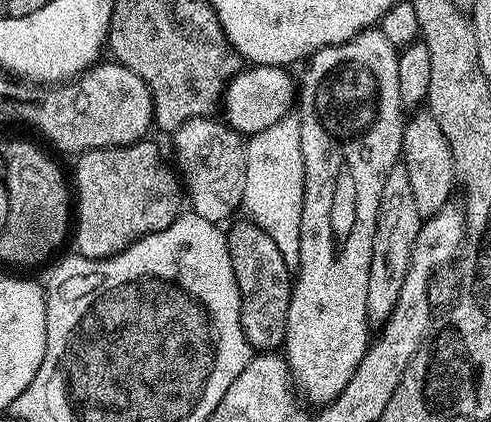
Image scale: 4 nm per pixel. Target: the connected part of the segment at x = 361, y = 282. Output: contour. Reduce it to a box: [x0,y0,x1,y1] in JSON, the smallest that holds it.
[283,27,406,406]

